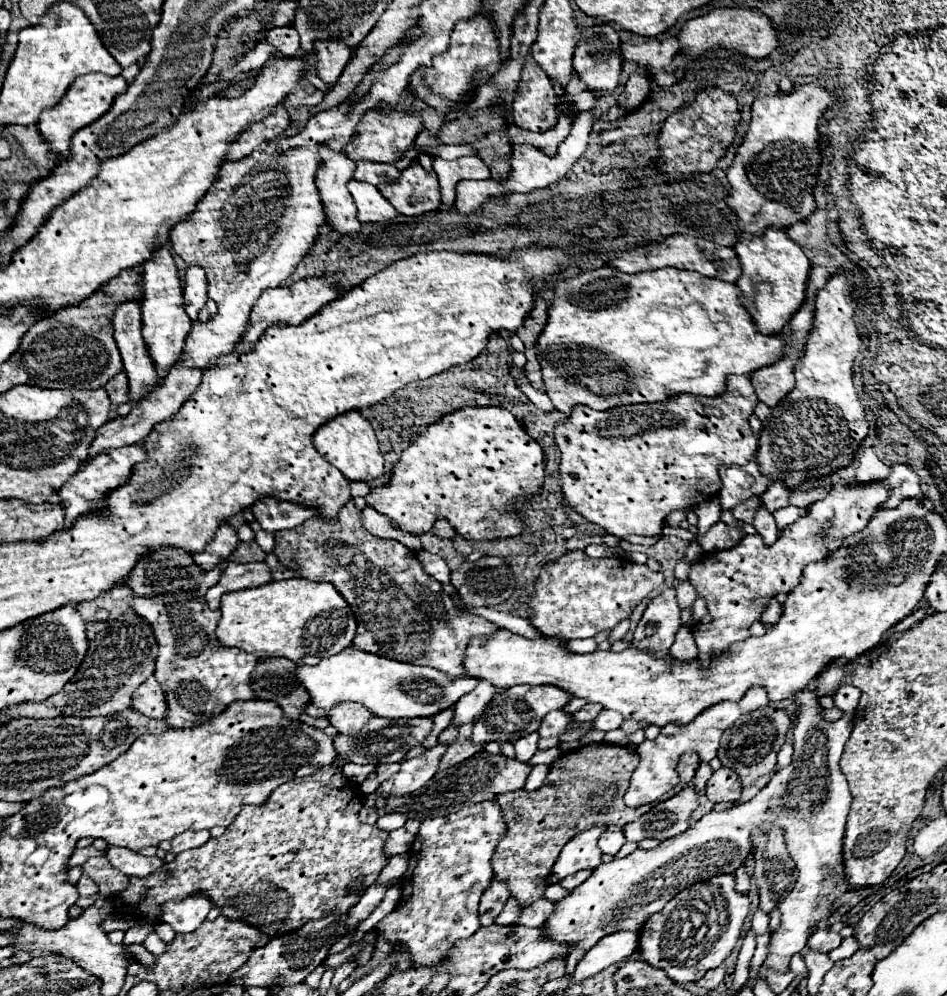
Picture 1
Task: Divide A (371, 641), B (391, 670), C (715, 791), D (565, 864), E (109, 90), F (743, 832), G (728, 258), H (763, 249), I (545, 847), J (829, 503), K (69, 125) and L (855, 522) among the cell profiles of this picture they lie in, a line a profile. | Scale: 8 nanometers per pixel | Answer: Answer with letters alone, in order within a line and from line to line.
A
B
C
D
E K
F
G
H
I
J L

